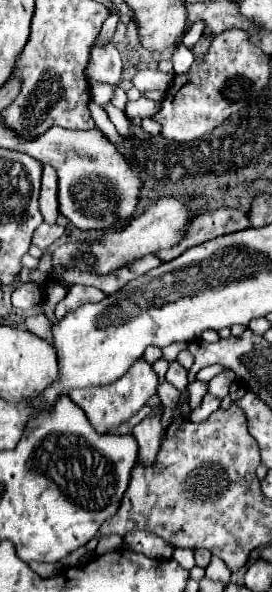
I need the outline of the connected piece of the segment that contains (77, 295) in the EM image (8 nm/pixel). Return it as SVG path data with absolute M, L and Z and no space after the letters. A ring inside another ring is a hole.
M71 285L67 289L67 297L63 301L57 303L55 307L55 317L61 319L65 317L65 313L69 311L77 311L81 305L85 303L97 303L97 301L103 301L107 295L97 289L97 287L87 287L87 285Z

